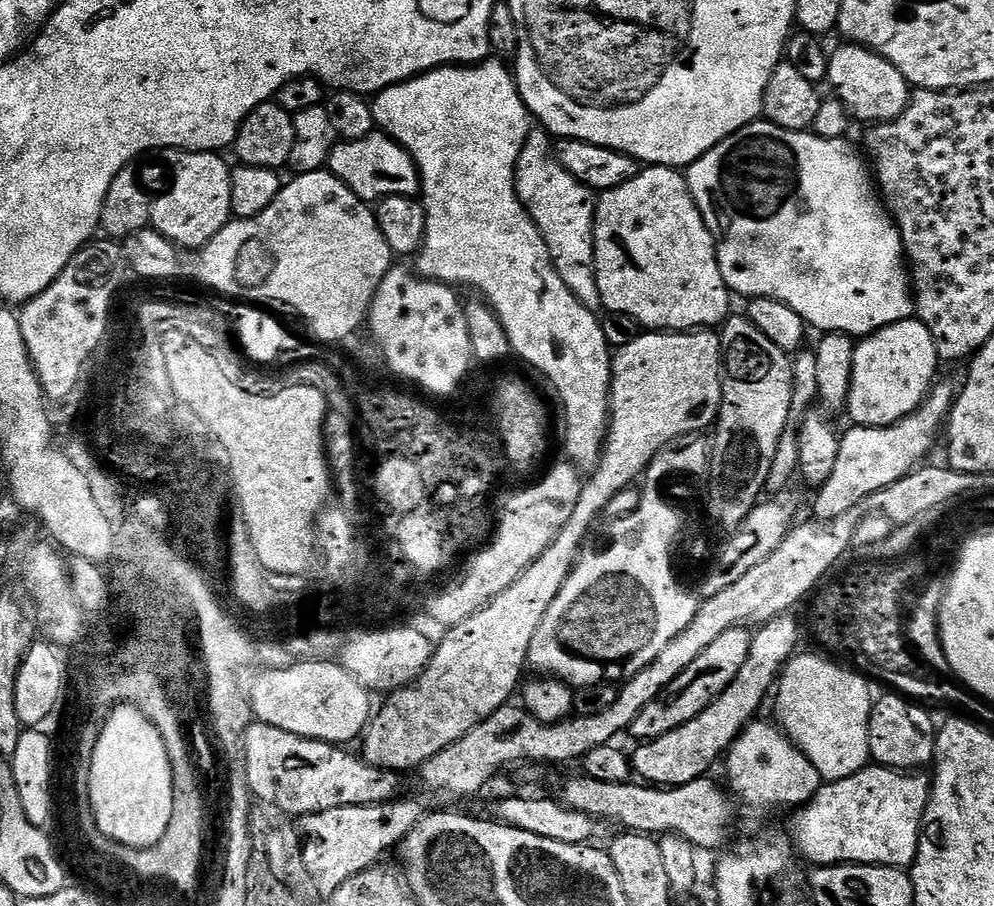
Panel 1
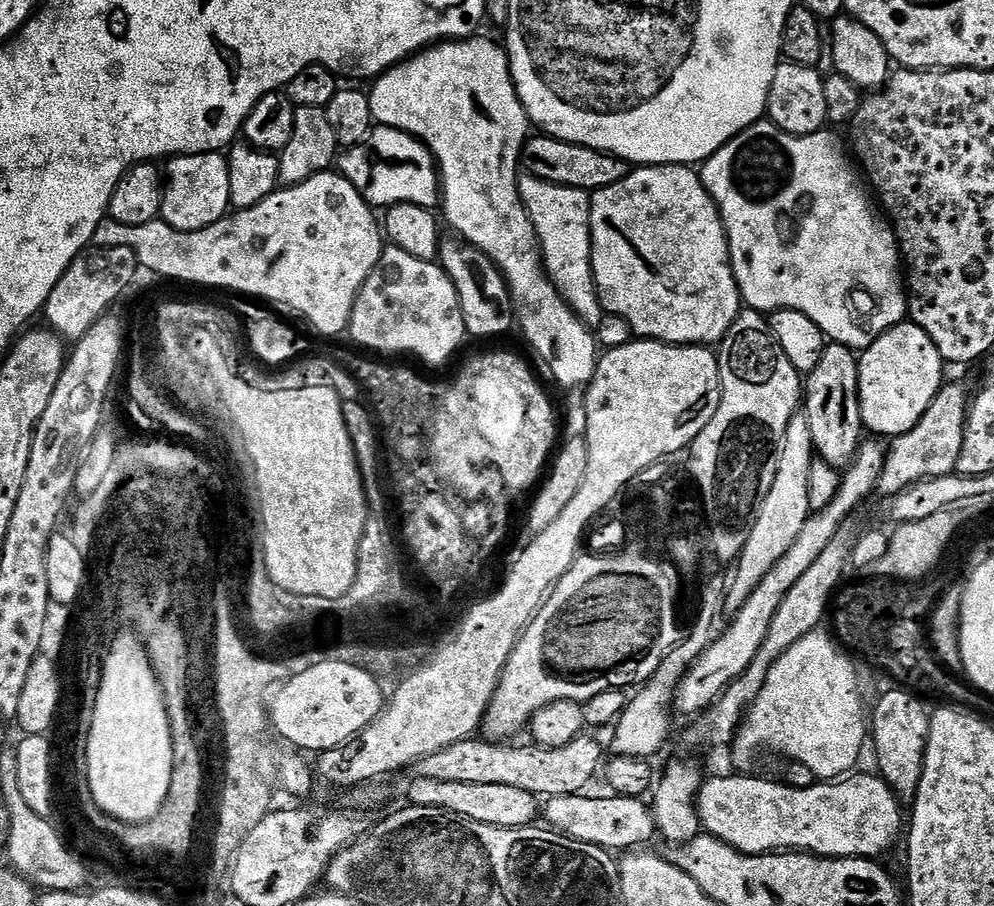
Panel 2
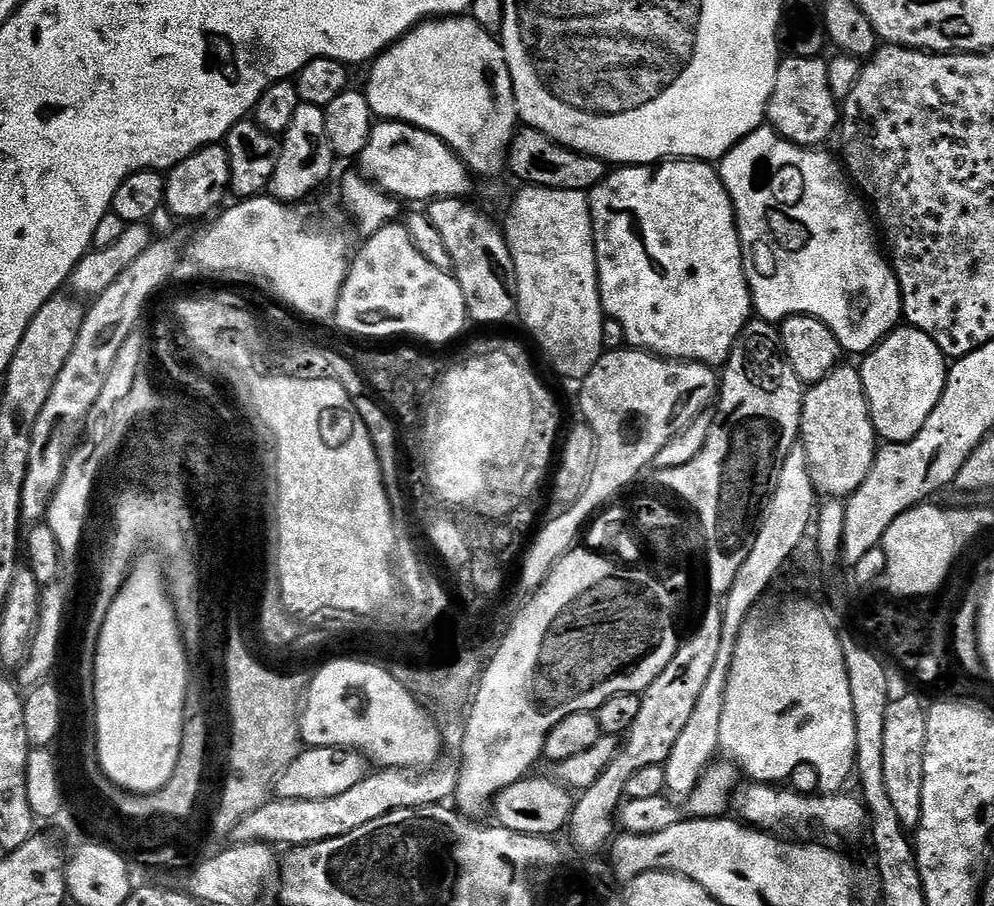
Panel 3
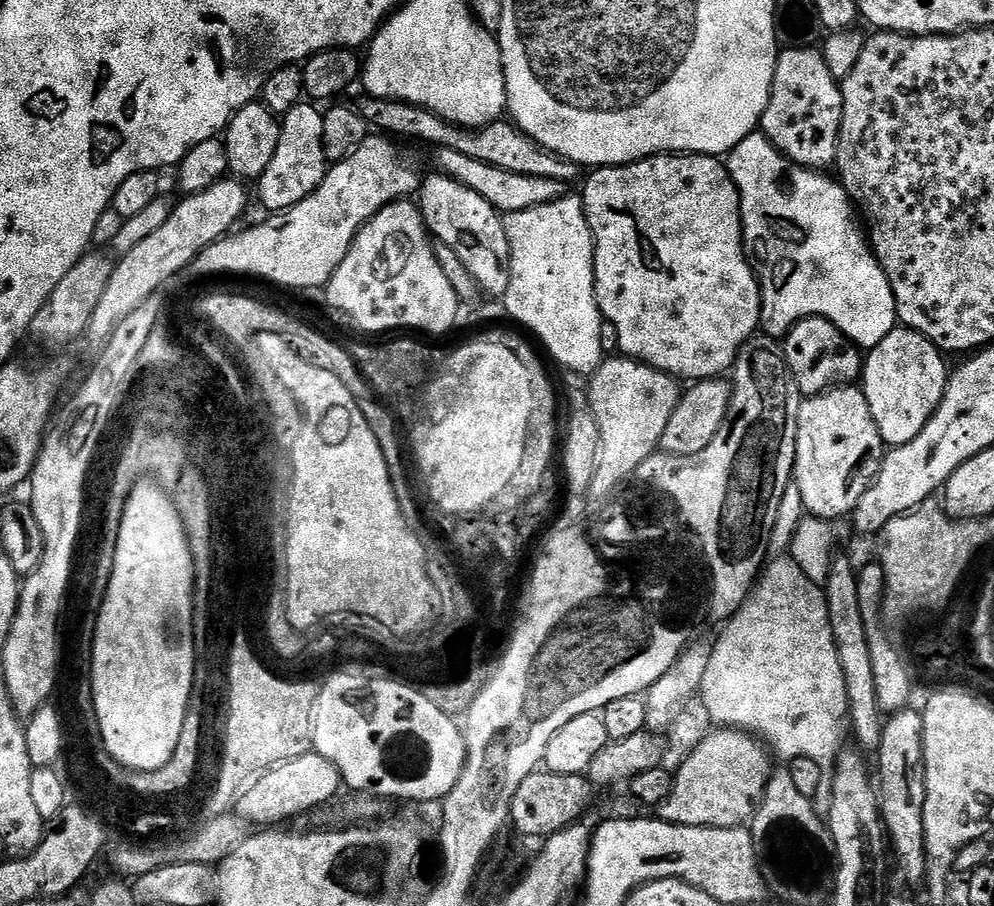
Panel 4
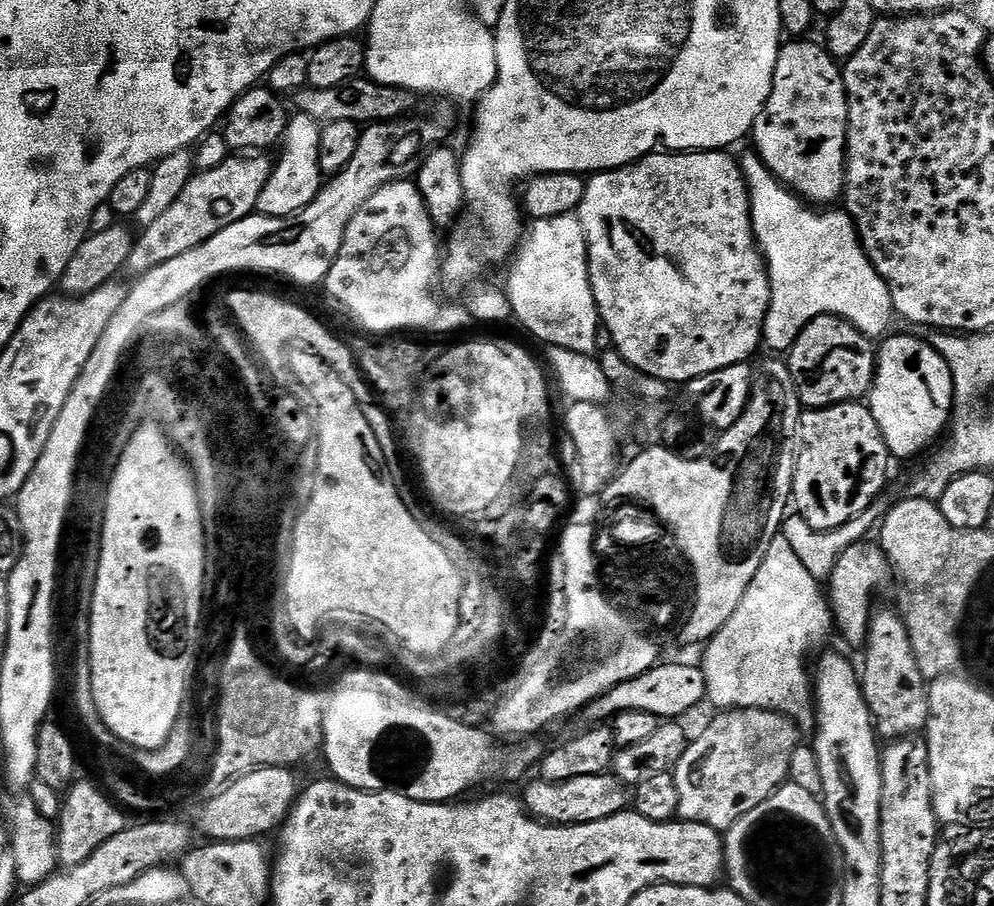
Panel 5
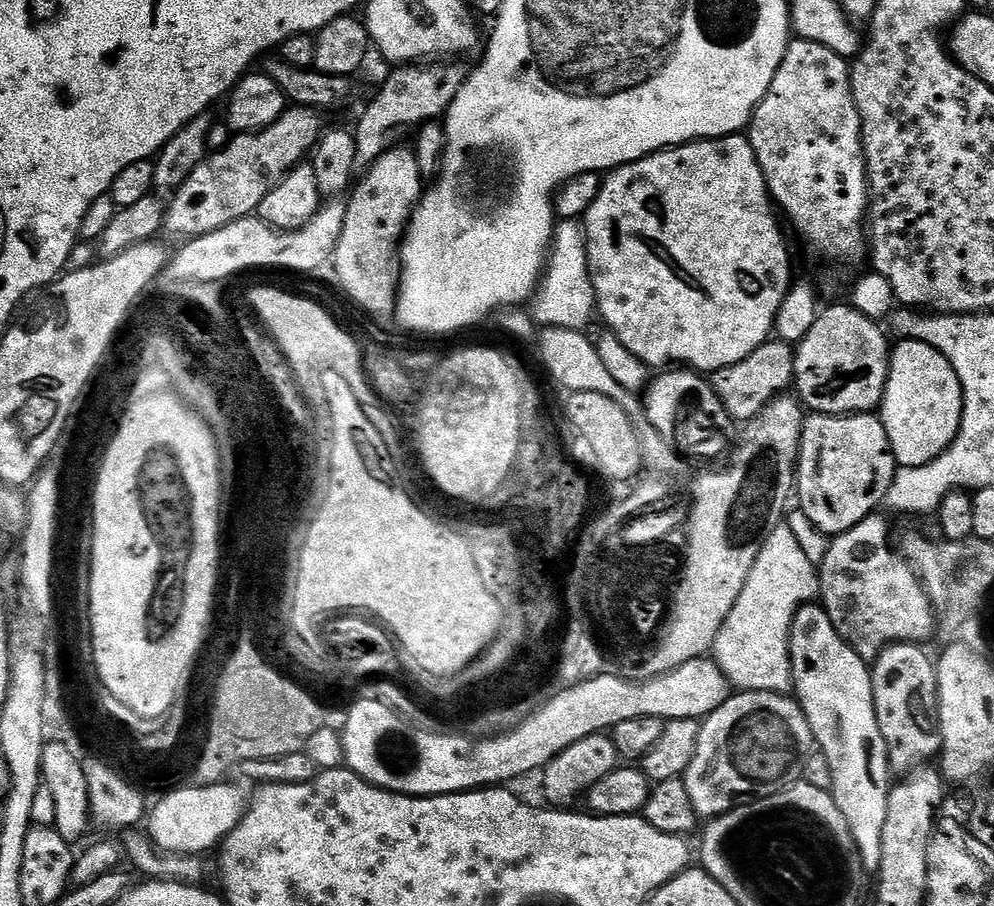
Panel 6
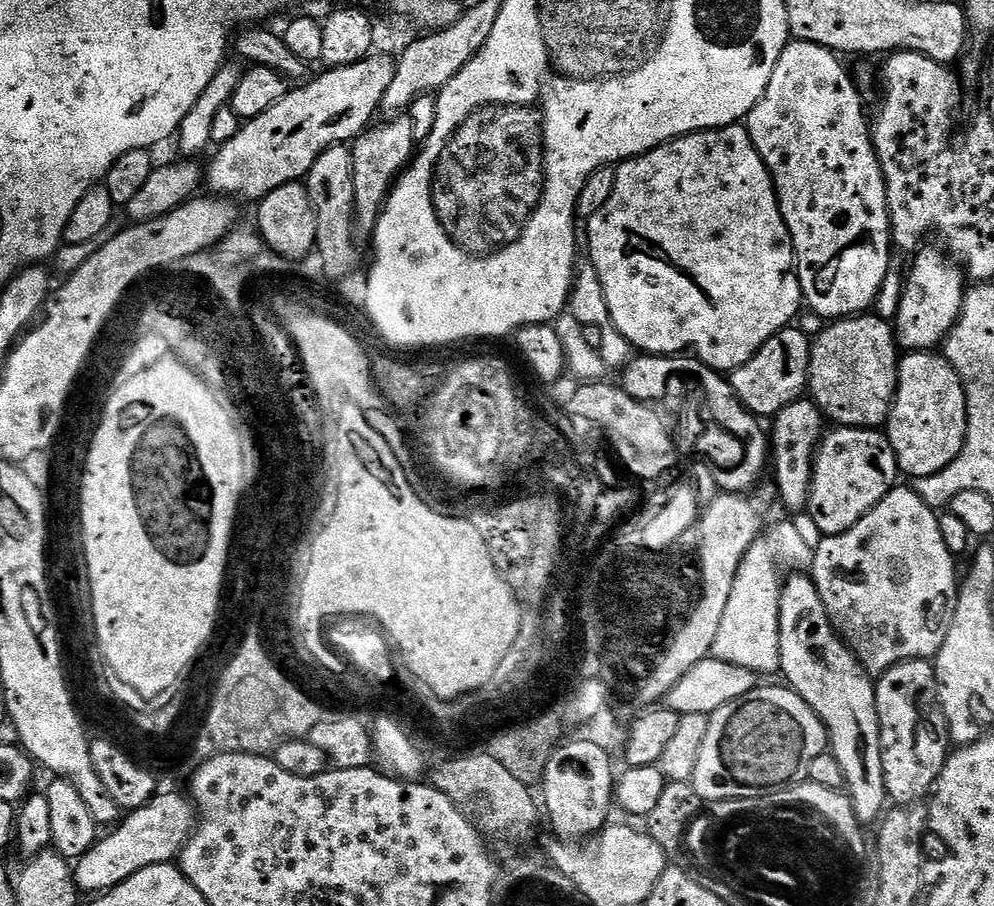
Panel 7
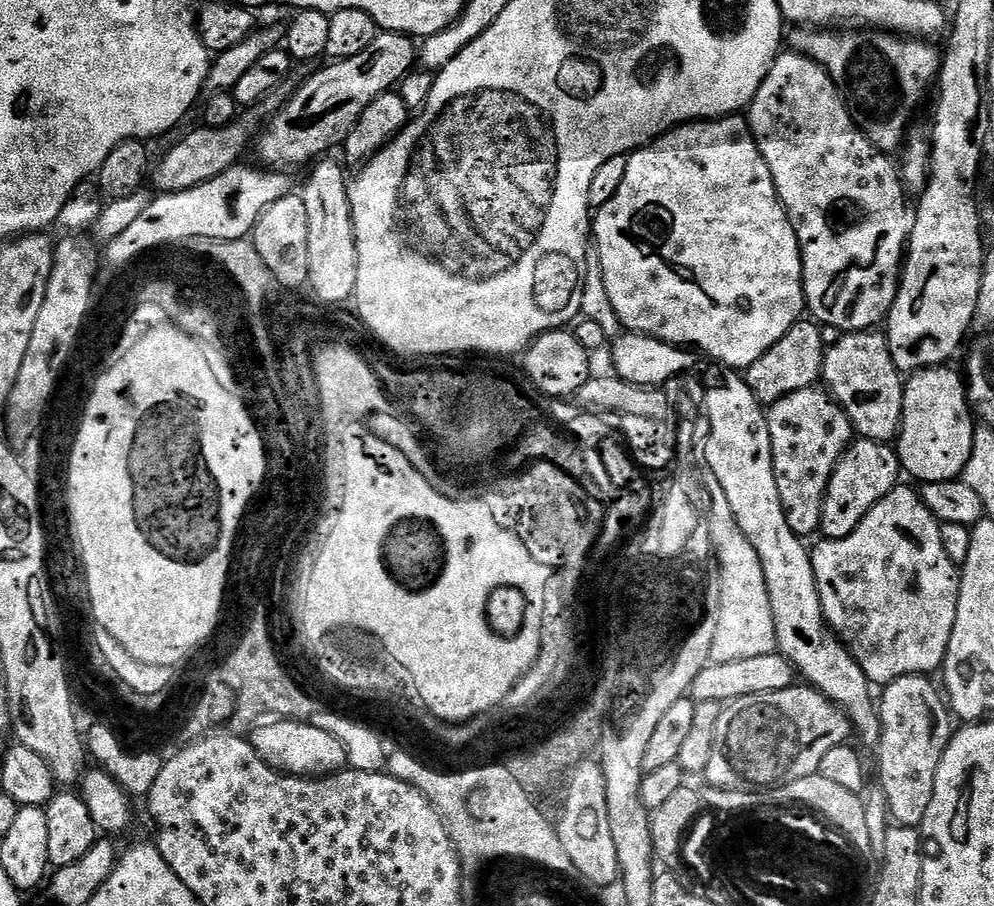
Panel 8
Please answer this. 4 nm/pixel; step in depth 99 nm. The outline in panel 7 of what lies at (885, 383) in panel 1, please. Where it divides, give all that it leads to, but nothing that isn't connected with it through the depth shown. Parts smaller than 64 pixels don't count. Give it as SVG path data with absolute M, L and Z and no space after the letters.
M929 350L908 352L898 364L896 398L886 435L896 455L896 466L909 478L936 476L950 466L964 449L968 411L964 382L942 354Z

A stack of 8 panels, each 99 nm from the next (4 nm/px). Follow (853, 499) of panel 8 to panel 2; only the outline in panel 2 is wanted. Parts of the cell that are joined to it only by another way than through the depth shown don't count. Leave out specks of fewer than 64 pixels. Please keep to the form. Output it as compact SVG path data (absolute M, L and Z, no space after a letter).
M829 343L822 358L818 358L818 366L807 373L802 388L802 410L810 422L815 455L841 470L847 468L856 457L866 432L860 413L859 373L857 353L844 344Z

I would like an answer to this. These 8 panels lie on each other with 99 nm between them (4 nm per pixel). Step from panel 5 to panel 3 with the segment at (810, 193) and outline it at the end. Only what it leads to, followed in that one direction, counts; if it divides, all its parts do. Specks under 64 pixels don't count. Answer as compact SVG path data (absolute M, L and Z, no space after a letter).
M817 57L781 59L766 120L782 138L798 146L814 148L823 145L823 140L838 128L838 101L830 90L827 63Z

